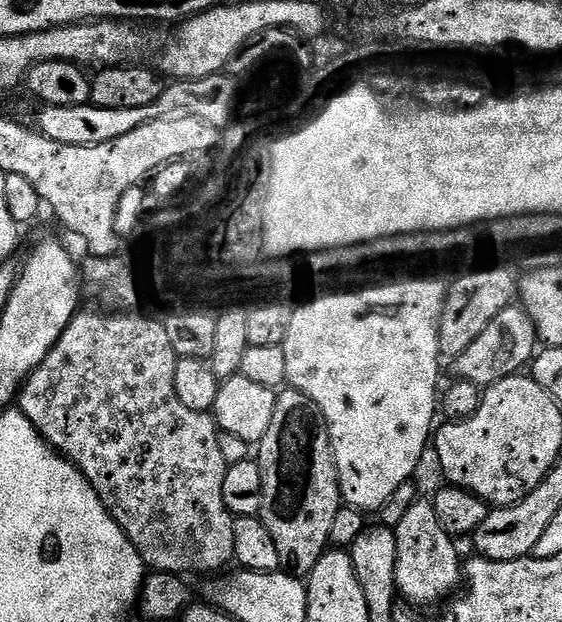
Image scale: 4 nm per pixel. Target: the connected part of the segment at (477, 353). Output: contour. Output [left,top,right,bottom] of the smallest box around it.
[456,304,536,388]

